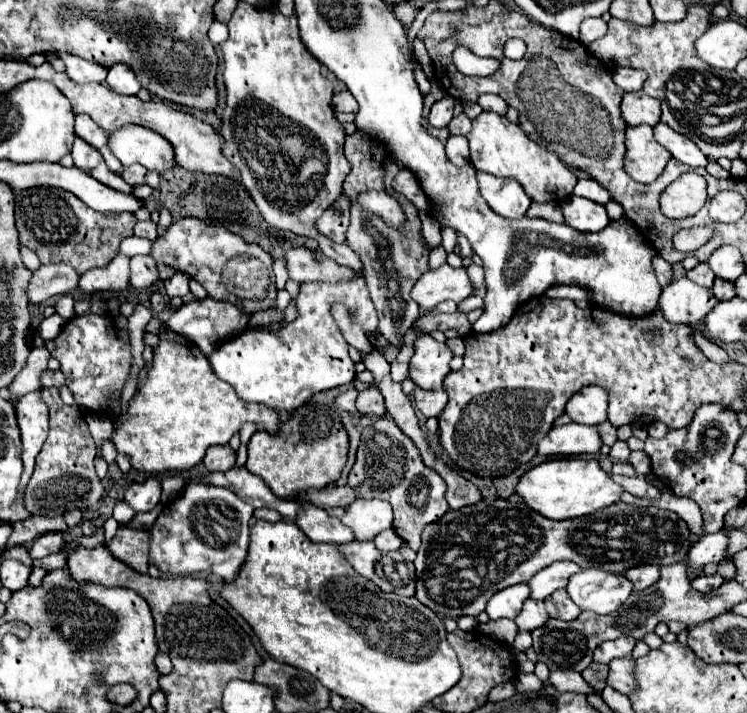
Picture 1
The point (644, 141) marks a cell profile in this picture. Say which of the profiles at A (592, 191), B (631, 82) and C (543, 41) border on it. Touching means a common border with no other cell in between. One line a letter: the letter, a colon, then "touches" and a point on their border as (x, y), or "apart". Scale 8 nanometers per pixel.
A: apart
B: apart
C: touches (629, 173)

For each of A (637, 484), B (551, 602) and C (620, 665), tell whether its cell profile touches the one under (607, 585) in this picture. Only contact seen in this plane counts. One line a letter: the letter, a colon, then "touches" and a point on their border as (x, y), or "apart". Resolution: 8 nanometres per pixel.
A: apart
B: touches (572, 600)
C: apart

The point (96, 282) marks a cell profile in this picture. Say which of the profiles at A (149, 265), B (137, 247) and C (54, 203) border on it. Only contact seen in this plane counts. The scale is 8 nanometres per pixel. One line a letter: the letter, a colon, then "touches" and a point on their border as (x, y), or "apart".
A: touches (128, 273)
B: touches (123, 255)
C: touches (100, 266)

